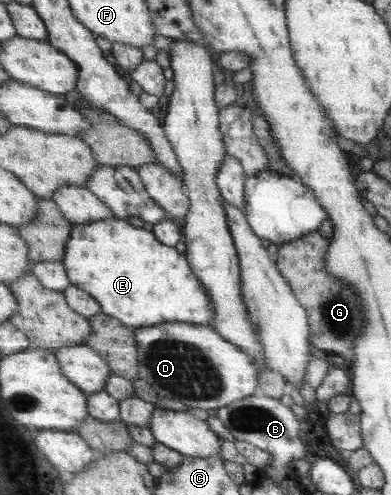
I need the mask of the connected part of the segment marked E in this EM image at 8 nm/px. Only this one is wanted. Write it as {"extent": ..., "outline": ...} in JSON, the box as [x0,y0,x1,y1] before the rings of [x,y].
{"extent":[63,218,214,328],"outline":[[[111,218],[73,225],[63,262],[71,283],[90,293],[101,304],[103,313],[117,318],[129,328],[150,328],[171,322],[207,326],[214,320],[213,301],[194,274],[186,254],[161,243],[152,230],[134,227],[127,220]]]}

